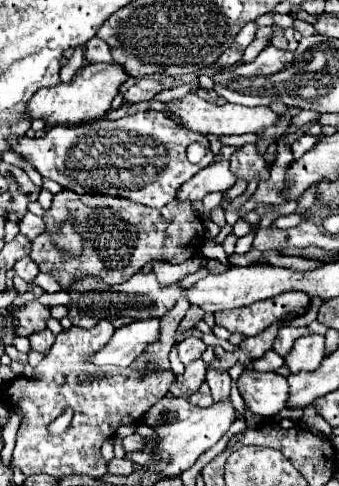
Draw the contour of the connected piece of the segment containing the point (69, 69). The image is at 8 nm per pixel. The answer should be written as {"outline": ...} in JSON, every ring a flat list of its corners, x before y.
{"outline":[[83,46,75,50,75,54,69,58,69,62,61,68,61,82,69,82,75,72,79,72,85,66,85,56,83,56]]}

